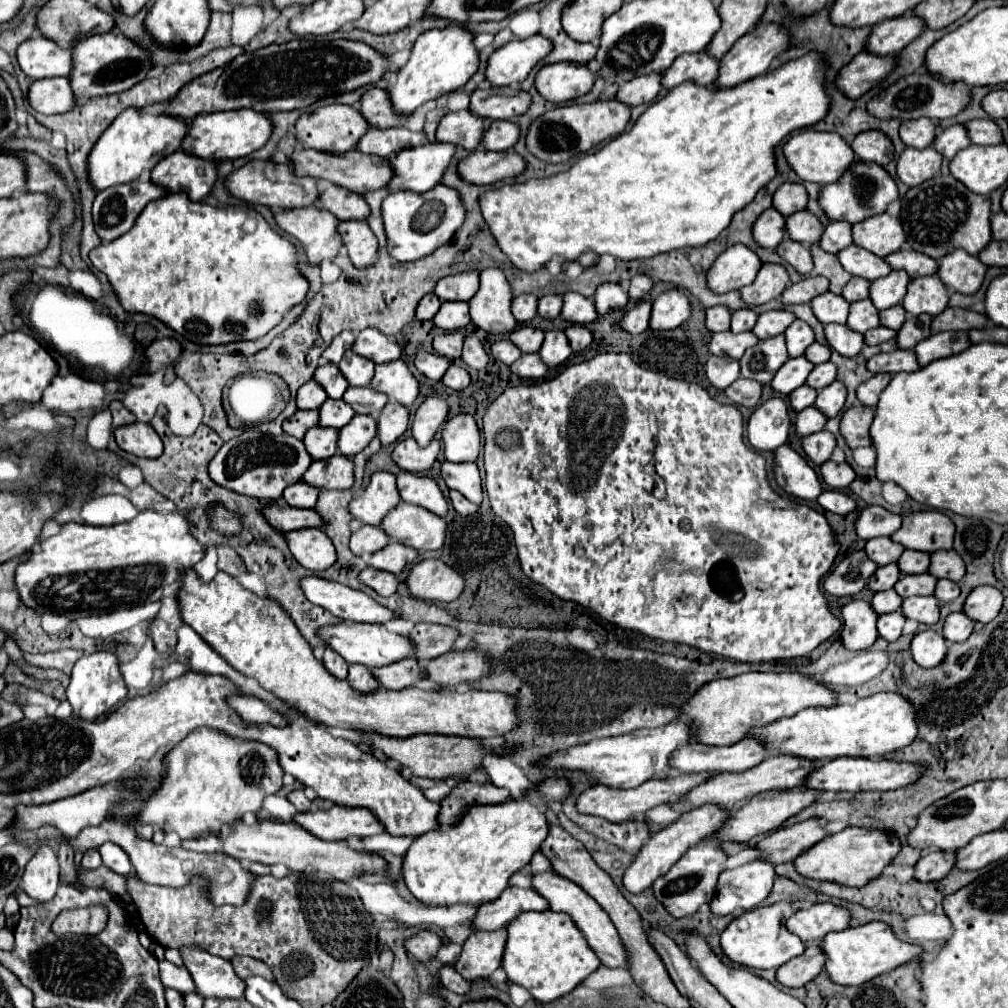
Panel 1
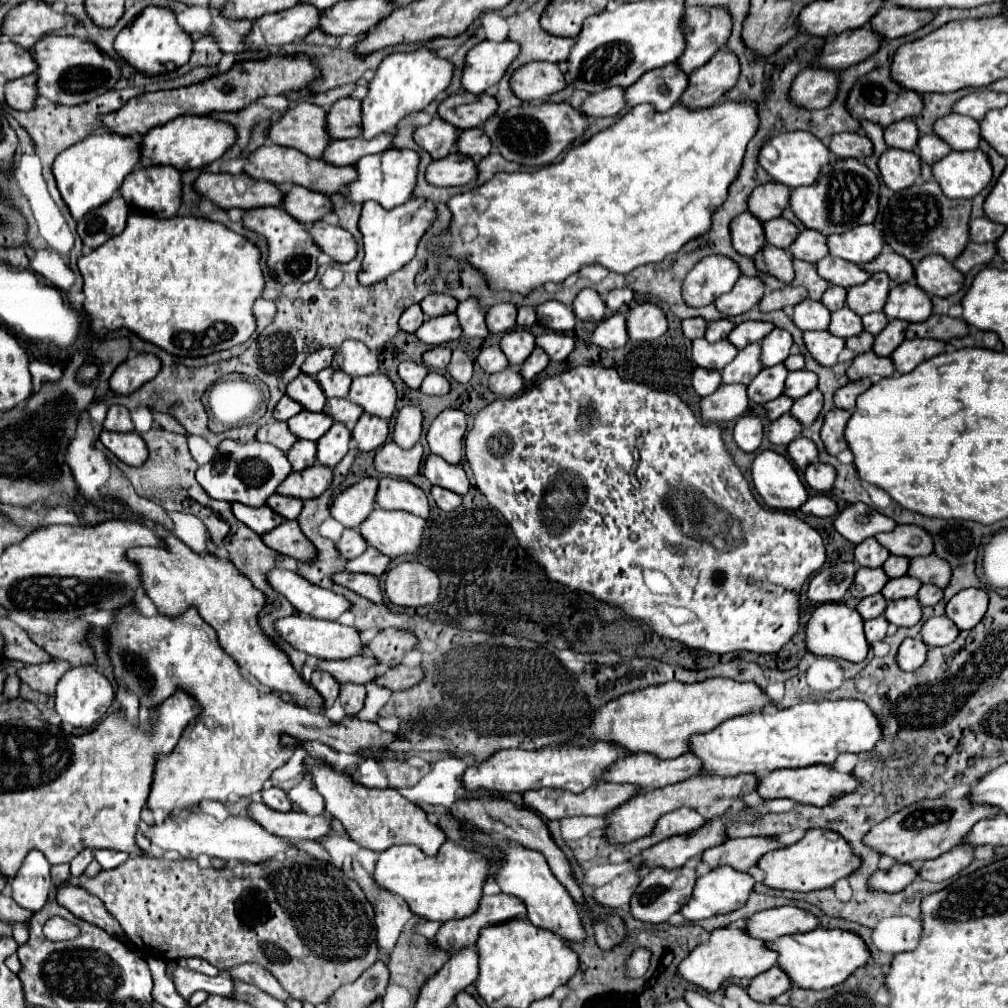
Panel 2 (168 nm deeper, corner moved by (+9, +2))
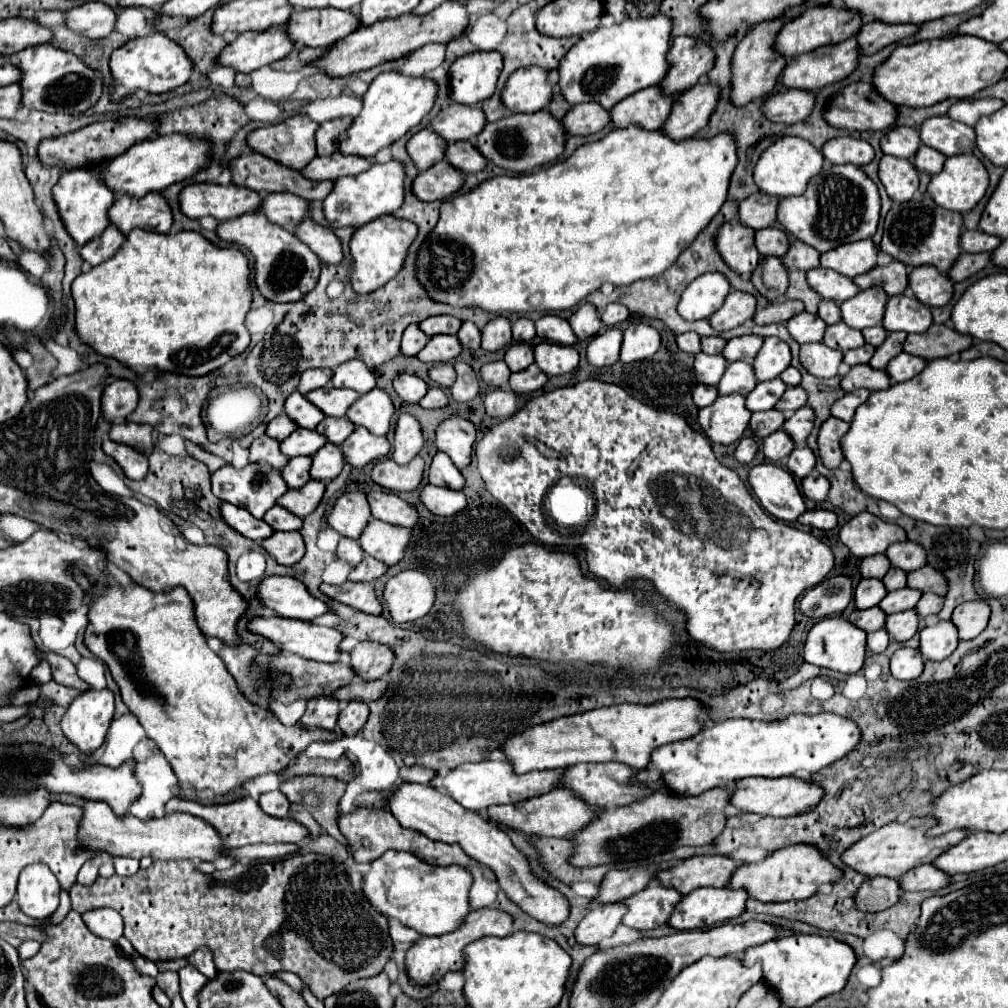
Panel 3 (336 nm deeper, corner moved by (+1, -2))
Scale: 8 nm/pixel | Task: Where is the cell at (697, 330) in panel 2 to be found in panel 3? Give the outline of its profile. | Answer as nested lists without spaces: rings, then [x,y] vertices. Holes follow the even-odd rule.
[[[688,331],[688,333],[684,333],[684,335],[678,335],[678,337],[676,337],[676,343],[678,343],[678,347],[680,347],[682,351],[686,351],[686,353],[696,355],[696,353],[700,351],[700,335],[696,335],[694,331]]]

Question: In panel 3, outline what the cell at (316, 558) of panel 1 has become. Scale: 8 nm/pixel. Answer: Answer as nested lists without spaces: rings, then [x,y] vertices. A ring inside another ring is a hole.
[[[276,531],[262,541],[262,547],[282,565],[294,565],[304,557],[304,539],[300,531]]]

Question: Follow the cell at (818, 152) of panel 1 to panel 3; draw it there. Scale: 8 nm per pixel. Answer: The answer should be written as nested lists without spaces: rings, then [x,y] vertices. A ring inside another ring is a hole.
[[[788,135],[788,137],[780,137],[760,155],[754,167],[754,181],[760,187],[760,191],[768,195],[778,195],[778,197],[800,195],[808,187],[808,181],[822,171],[822,165],[824,165],[824,155],[816,147],[812,147],[812,143]]]

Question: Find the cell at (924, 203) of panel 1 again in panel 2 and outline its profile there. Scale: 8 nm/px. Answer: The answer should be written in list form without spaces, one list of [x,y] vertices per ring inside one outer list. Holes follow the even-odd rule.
[[[918,183],[890,197],[882,211],[882,233],[884,241],[894,249],[894,253],[906,257],[916,265],[926,255],[942,255],[954,261],[968,243],[968,221],[970,221],[970,201],[968,199],[948,199],[936,183]]]

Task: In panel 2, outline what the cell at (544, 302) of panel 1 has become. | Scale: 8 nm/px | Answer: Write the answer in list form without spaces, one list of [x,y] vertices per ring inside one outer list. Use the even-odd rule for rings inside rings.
[[[520,307],[518,309],[518,317],[516,317],[516,323],[518,327],[530,327],[532,323],[536,321],[536,311],[532,307]]]

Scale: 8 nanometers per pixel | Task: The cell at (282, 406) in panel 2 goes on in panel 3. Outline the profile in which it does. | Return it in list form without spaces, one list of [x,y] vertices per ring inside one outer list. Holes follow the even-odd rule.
[[[278,415],[276,419],[272,419],[270,423],[268,423],[268,429],[266,429],[266,435],[268,437],[274,437],[274,439],[278,439],[278,441],[284,441],[292,431],[296,429],[296,425],[288,419],[288,415]]]

